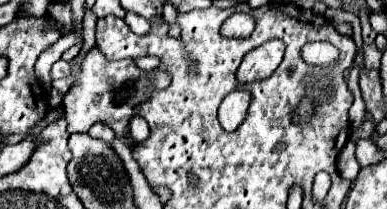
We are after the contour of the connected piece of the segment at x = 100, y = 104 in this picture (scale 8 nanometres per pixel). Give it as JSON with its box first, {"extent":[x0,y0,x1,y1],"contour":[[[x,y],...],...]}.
{"extent":[63,46,171,148],"contour":[[[97,46],[87,50],[81,62],[81,70],[77,74],[75,84],[63,98],[63,110],[67,120],[67,132],[87,132],[95,122],[105,122],[115,130],[117,138],[125,138],[131,148],[137,146],[137,142],[129,134],[129,122],[139,112],[135,110],[143,100],[147,100],[151,90],[163,90],[171,84],[171,76],[165,70],[151,70],[145,72],[135,66],[133,60],[107,60]]]}

